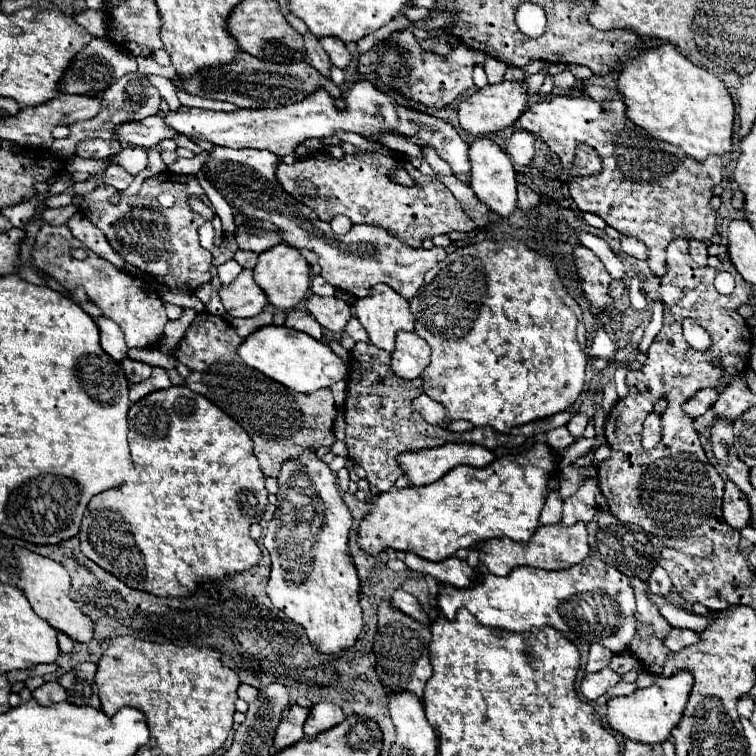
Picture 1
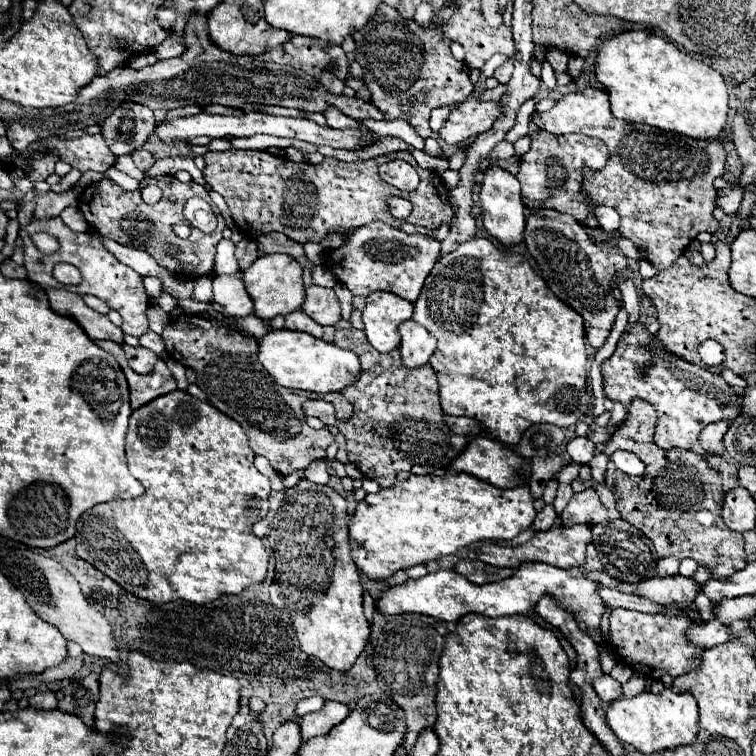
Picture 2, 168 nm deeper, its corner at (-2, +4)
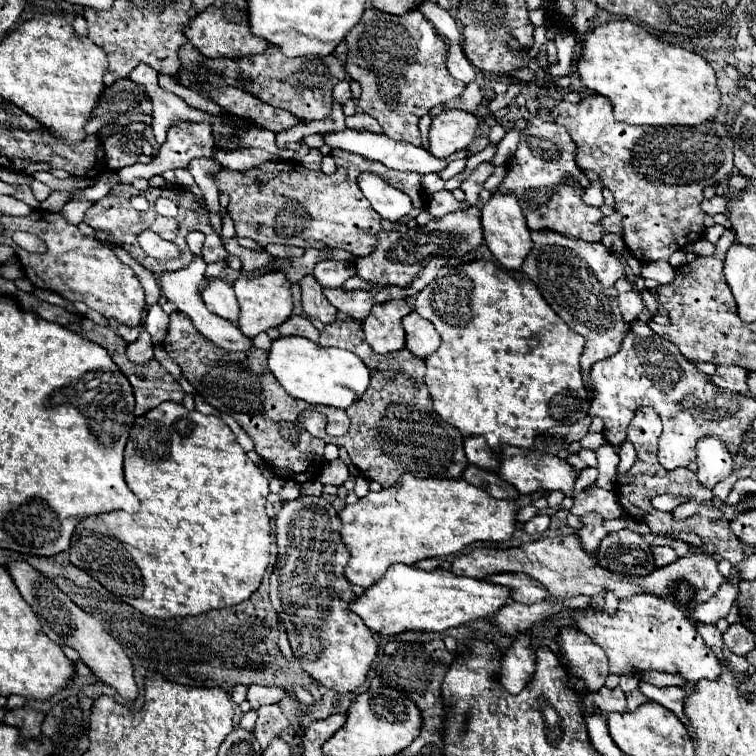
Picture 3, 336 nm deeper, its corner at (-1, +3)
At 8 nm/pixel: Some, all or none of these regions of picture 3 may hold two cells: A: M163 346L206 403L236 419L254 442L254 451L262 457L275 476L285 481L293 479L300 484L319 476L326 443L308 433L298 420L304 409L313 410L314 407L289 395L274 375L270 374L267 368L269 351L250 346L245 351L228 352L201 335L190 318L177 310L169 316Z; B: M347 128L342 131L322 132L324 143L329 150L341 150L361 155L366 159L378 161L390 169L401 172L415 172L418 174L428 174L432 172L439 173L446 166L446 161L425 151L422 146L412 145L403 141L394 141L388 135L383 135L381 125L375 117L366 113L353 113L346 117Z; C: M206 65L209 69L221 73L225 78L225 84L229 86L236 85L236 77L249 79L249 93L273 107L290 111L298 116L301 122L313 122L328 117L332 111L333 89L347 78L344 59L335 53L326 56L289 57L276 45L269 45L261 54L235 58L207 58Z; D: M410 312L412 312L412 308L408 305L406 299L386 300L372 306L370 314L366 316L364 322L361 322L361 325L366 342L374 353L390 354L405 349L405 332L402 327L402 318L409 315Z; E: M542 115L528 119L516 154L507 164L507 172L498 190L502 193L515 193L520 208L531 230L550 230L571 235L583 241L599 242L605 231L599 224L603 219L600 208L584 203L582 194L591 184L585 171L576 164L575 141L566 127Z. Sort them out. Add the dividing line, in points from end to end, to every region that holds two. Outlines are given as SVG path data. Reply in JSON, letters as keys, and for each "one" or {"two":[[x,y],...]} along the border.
{"A":"one","B":{"two":[[347,128],[352,127],[382,133]]},"C":"one","D":"one","E":"one"}

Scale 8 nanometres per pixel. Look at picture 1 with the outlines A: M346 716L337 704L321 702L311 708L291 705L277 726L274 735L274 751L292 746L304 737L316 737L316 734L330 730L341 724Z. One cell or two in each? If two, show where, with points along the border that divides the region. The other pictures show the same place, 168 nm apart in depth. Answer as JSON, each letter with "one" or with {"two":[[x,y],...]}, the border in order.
{"A":{"two":[[310,708],[303,724],[303,733],[306,736]]}}

